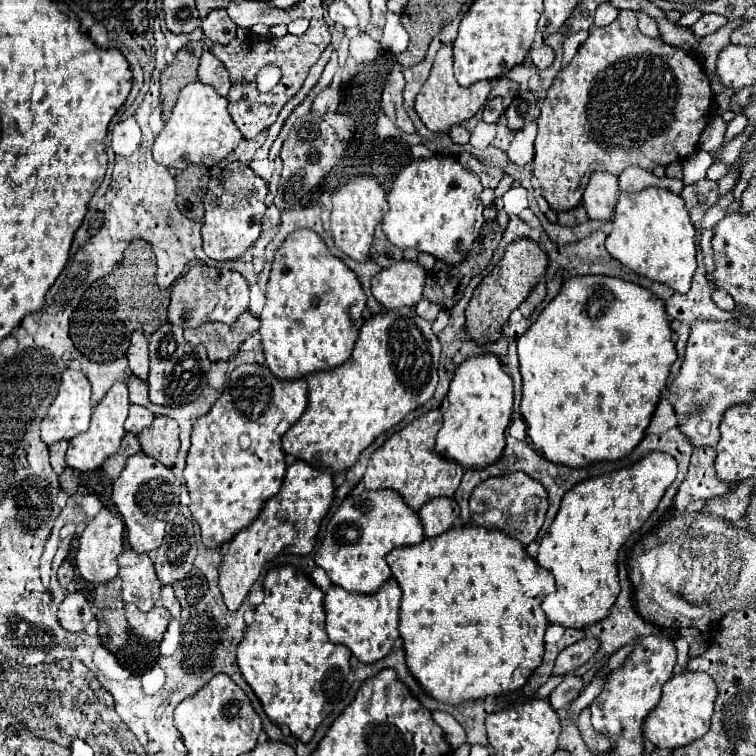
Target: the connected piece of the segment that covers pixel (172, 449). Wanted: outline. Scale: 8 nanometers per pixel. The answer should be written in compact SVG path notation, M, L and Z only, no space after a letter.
M156 416L154 422L138 434L142 444L142 452L156 458L164 466L172 468L176 462L176 454L180 450L178 440L178 424L174 418Z

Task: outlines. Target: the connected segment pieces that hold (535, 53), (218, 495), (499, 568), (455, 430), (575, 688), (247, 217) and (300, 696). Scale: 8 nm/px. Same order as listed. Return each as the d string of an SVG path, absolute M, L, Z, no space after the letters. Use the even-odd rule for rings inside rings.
M544 44L544 46L540 46L540 48L532 48L532 50L530 50L530 56L532 56L532 62L534 62L540 70L552 66L552 62L554 62L554 50L552 50L548 44Z
M240 364L238 368L232 370L230 374L230 380L226 384L226 388L222 390L220 398L212 404L210 412L200 416L194 426L192 426L192 446L190 446L190 452L188 452L188 460L186 460L186 468L184 468L184 480L186 480L186 486L188 486L188 492L190 492L190 512L194 516L194 520L200 524L200 530L202 530L202 542L208 546L208 548L218 548L220 544L224 542L230 542L234 538L236 532L244 530L246 526L252 524L252 520L258 516L262 504L272 498L274 494L278 494L280 490L280 484L282 484L282 478L286 474L286 460L284 460L284 450L282 450L282 436L286 434L286 430L304 414L306 410L306 404L308 404L308 388L306 388L306 380L304 378L296 378L296 380L282 380L278 376L274 376L270 372L270 368L266 364Z
M466 524L450 528L440 536L424 538L414 546L394 548L386 556L386 562L402 588L398 630L404 640L408 668L432 698L460 704L490 694L506 694L522 688L528 676L540 666L544 632L548 628L540 604L554 590L554 580L520 542L508 538L504 532Z
M478 354L466 358L450 384L448 408L444 412L444 424L436 436L438 454L460 462L464 468L484 468L502 456L506 446L504 432L512 416L514 388L512 378L504 372L504 366L494 354Z
M570 672L570 674L566 674L564 676L564 680L552 690L552 694L550 694L550 704L552 704L552 708L556 710L556 708L564 708L564 706L568 706L572 700L576 700L576 696L584 690L584 680L582 680L582 676L578 676L578 674L574 674L574 672Z
M242 162L226 164L218 174L210 178L208 192L204 198L206 214L202 226L204 252L212 260L236 260L250 248L262 230L262 216L266 210L264 198L268 192L268 184L256 176L250 166Z
M286 564L264 576L264 602L256 606L254 622L238 644L242 676L260 698L274 724L284 724L308 742L318 724L348 694L352 652L330 642L324 630L324 592L298 568Z

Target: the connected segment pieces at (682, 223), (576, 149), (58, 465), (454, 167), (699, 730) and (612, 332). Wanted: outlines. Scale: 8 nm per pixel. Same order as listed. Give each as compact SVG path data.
M666 188L620 192L614 210L614 228L606 238L606 250L640 276L668 284L676 292L688 292L696 270L696 230L684 200Z
M622 10L620 16L612 24L608 24L608 26L602 26L602 28L592 26L590 28L590 36L578 48L574 60L568 66L564 66L558 72L558 76L554 78L554 84L548 88L544 104L542 104L542 110L540 110L538 136L536 136L536 142L534 142L534 150L536 150L536 154L534 154L534 176L540 182L542 196L546 198L550 208L554 208L556 212L570 210L570 208L576 208L582 202L582 194L584 194L584 188L588 184L588 178L596 170L606 170L606 172L612 172L612 174L622 174L622 170L626 170L630 166L640 166L640 168L646 168L646 170L654 170L660 164L666 166L670 162L684 160L686 156L690 156L690 154L694 154L698 150L698 138L700 138L702 130L714 118L714 114L712 114L712 102L714 102L714 94L710 90L710 82L706 78L706 72L704 72L702 64L694 56L688 56L682 48L676 48L676 46L670 46L670 44L666 44L662 40L654 40L654 38L644 36L638 30L638 26L636 26L636 16L634 16L632 10Z
M58 440L56 444L50 446L50 464L52 464L52 468L54 468L56 474L62 474L64 468L66 468L66 460L64 460L66 448L68 448L66 440Z
M454 156L414 160L392 182L386 196L390 208L382 218L382 230L398 248L416 248L448 264L458 264L468 254L484 224L480 192L478 174L462 166Z
M684 670L674 674L662 688L662 698L658 706L644 720L644 736L658 748L680 748L710 730L710 718L714 714L714 702L718 698L718 688L708 674Z
M574 276L566 280L558 296L540 312L538 320L518 338L518 356L520 356L520 374L522 374L520 412L522 412L524 422L528 424L528 438L532 440L534 450L540 452L540 456L544 454L554 464L566 464L572 468L582 468L600 460L620 460L628 456L644 438L650 418L660 400L660 392L666 386L670 366L676 362L676 346L670 336L672 336L672 330L670 330L670 320L666 314L666 304L664 300L648 292L646 288L626 282L622 278L612 278L612 276Z

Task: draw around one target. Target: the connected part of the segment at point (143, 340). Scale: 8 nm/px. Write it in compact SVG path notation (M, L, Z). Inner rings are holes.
M136 330L132 334L132 342L128 348L128 362L130 362L130 370L140 378L146 380L148 378L148 370L150 370L150 358L148 358L148 338L144 336L142 330Z

